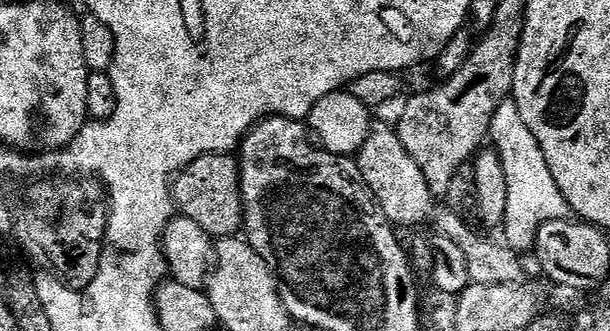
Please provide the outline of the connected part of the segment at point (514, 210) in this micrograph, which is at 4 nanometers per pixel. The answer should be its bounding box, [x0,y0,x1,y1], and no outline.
[489,98,572,254]

